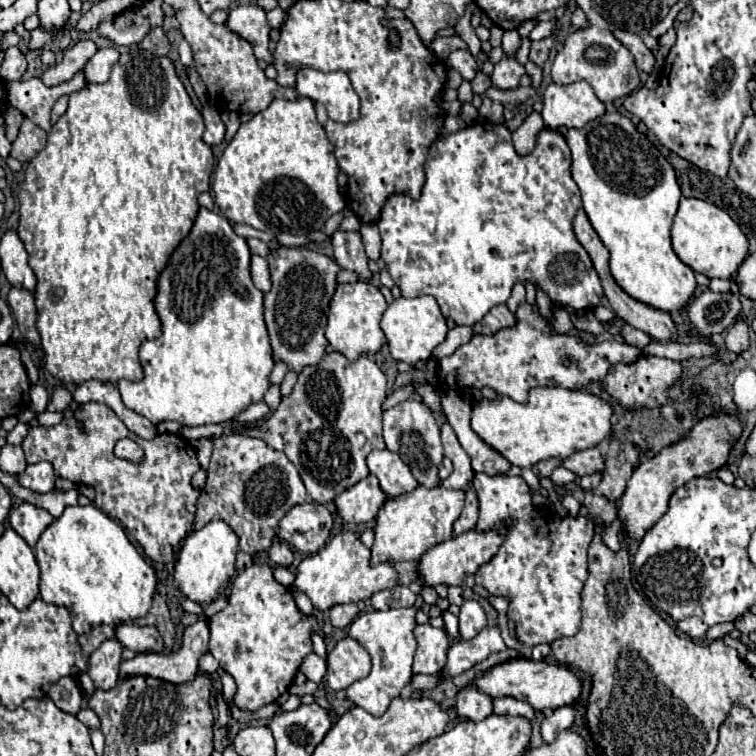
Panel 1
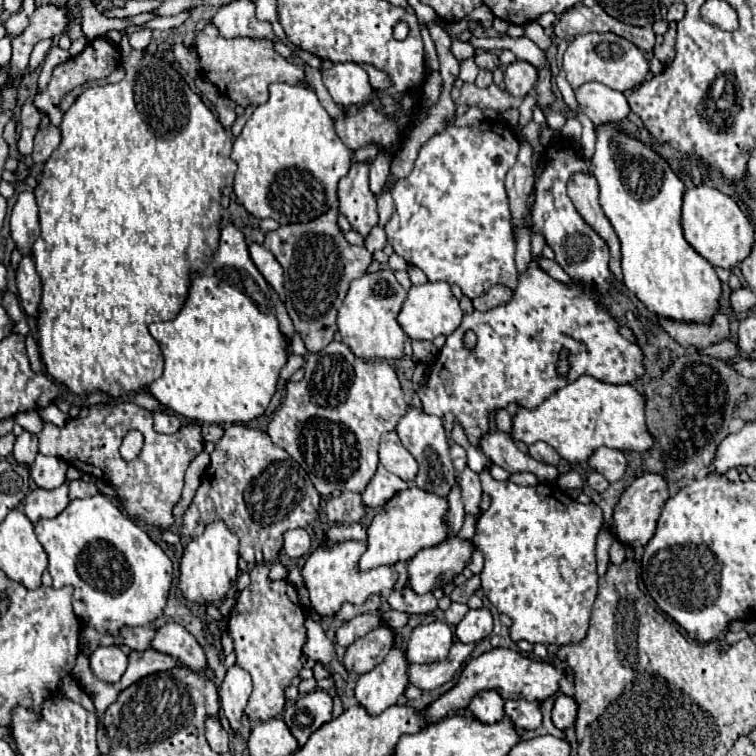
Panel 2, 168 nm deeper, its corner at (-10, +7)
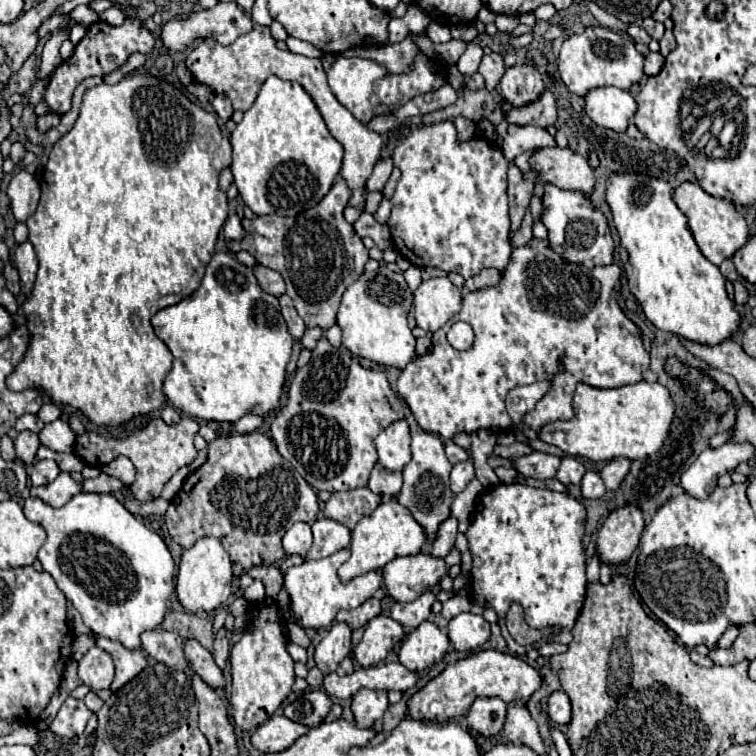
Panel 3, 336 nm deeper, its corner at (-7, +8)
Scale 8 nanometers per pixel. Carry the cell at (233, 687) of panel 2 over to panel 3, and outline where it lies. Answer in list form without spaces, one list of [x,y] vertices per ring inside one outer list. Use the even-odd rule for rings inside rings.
[[[225,626],[217,632],[213,656],[215,656],[215,662],[217,662],[221,668],[225,668],[227,658],[229,658],[229,636],[227,636],[227,628],[225,628]]]

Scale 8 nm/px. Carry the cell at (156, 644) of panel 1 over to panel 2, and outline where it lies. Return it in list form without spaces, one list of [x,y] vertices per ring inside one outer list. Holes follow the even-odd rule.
[[[164,623],[162,627],[154,629],[154,639],[150,641],[150,647],[178,659],[192,671],[202,671],[206,667],[206,655],[202,647],[178,623]]]

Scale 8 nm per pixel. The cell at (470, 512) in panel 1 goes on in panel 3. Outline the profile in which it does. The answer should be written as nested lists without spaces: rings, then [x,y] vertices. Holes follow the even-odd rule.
[[[471,460],[455,464],[453,470],[451,470],[451,490],[455,494],[459,494],[473,478],[475,478],[475,472],[473,472],[473,462]]]

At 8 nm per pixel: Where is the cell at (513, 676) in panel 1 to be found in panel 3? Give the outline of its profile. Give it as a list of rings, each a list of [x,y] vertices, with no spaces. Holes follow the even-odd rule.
[[[483,650],[449,664],[439,676],[435,676],[421,690],[417,690],[407,700],[407,714],[413,720],[447,722],[463,716],[475,698],[497,696],[505,702],[523,704],[539,686],[541,686],[541,676],[525,660],[497,650]]]

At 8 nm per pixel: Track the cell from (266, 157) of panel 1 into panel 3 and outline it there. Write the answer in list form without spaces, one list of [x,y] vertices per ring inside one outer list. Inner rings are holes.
[[[269,76],[253,106],[231,134],[231,172],[245,204],[257,214],[297,216],[313,208],[341,170],[343,146],[331,136],[323,116],[299,82]]]

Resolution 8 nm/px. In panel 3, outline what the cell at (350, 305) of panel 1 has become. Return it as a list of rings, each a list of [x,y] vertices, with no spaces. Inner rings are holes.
[[[385,266],[375,272],[363,272],[351,288],[343,294],[337,324],[343,330],[343,346],[359,358],[371,362],[405,368],[415,356],[415,336],[409,328],[409,308],[413,304],[413,292],[409,290],[403,274],[391,272]]]

